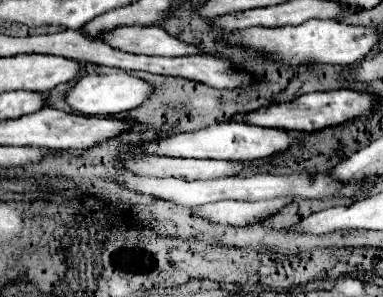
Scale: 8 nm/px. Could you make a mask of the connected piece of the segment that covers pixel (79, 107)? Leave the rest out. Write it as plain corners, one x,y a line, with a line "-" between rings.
120,71
112,75
86,75
78,79
76,87
68,89
66,101
74,113
82,113
82,111
120,111
122,113
122,111
136,109
136,105
142,105
142,101
146,101
146,97
152,97
152,95
154,95
154,85
150,85
148,81
136,75

